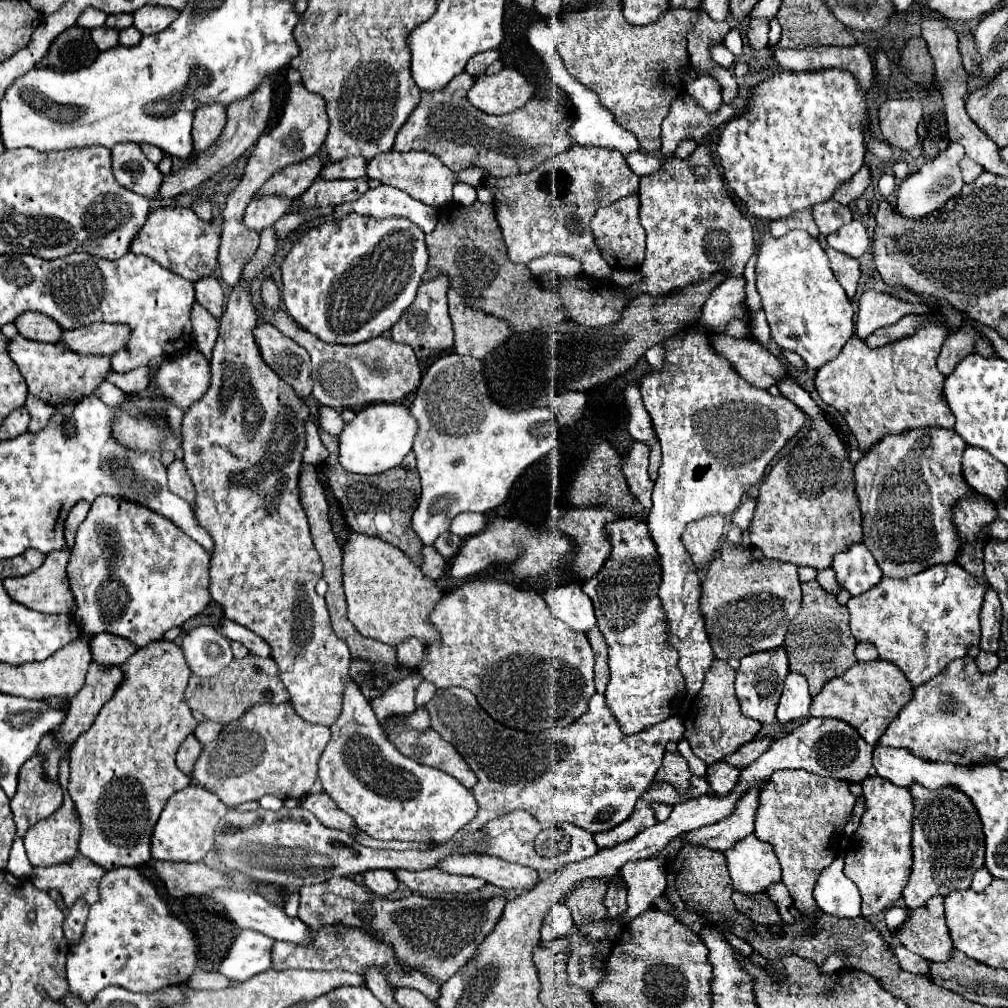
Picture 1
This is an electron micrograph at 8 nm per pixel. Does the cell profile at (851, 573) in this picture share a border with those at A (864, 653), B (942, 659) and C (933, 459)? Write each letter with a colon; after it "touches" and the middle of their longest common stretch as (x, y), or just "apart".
A: apart
B: touches (868, 589)
C: touches (873, 557)

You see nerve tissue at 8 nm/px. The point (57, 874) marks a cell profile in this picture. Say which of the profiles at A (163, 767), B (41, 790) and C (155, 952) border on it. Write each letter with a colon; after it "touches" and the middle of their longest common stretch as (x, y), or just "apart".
A: touches (93, 861)
B: apart
C: touches (100, 883)

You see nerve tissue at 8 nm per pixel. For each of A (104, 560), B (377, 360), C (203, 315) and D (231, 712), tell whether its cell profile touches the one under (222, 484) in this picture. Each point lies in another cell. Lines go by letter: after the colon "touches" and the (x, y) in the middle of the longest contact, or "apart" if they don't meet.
A: touches (209, 578)
B: touches (259, 312)
C: touches (216, 339)
D: touches (281, 678)

